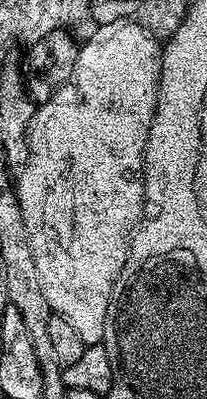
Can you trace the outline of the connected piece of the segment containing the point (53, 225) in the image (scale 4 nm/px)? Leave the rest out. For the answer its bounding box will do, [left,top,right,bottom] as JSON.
[17,25,157,345]

